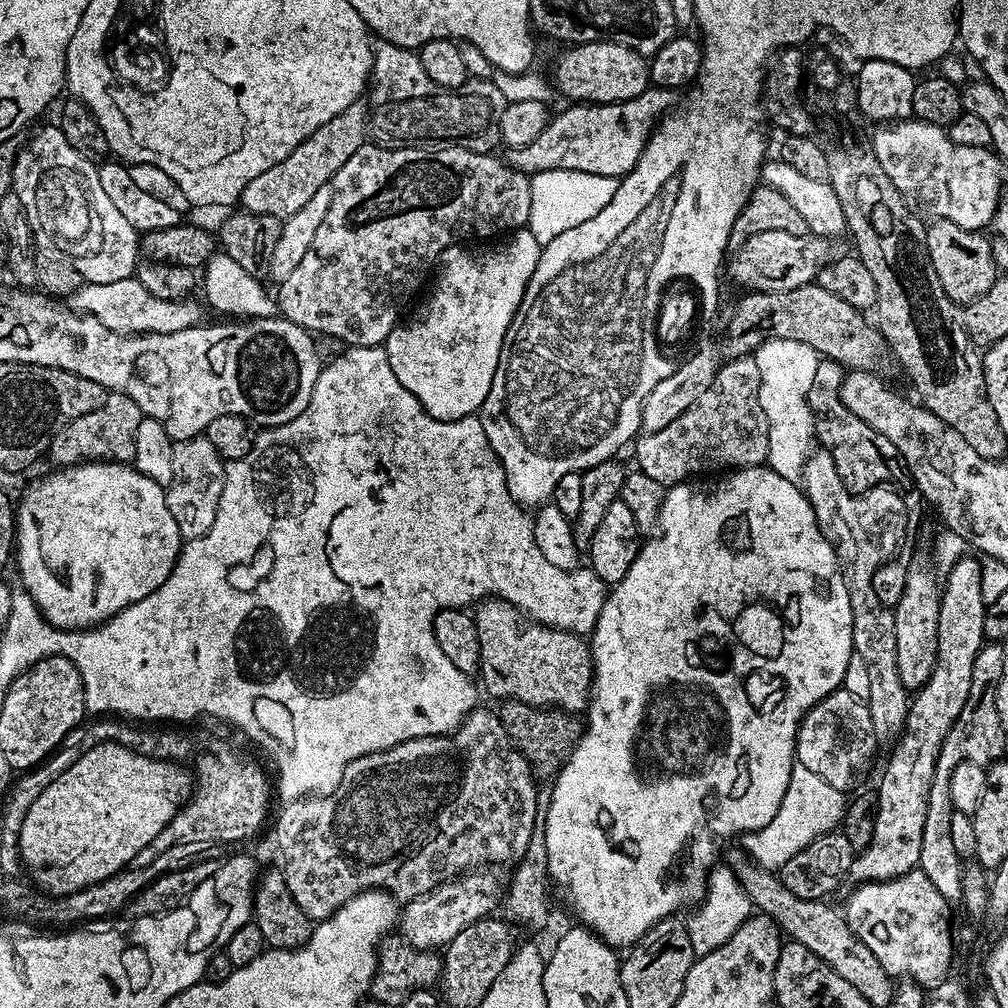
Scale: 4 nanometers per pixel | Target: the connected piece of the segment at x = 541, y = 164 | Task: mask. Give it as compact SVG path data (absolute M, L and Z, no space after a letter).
M649 86L638 98L623 100L613 104L586 104L572 102L560 112L560 116L553 115L548 124L538 134L534 142L521 148L510 148L506 152L507 163L520 172L531 174L542 170L582 170L586 174L599 176L615 176L623 178L634 170L642 150L648 145L648 138L652 135L658 121L673 107L673 93L667 88Z

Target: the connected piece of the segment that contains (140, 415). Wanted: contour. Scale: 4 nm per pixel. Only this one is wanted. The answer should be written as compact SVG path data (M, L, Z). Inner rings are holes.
M109 391L98 410L82 414L82 418L69 420L68 425L52 440L50 457L53 465L71 466L93 460L110 460L113 462L131 462L134 458L134 434L138 422L146 419L144 411L125 392Z

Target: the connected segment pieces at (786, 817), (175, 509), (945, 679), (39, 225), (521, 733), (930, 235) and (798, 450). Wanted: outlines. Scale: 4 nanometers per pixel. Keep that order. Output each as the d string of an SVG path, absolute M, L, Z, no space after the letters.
M799 766L793 767L790 786L782 798L782 806L778 806L778 814L753 832L746 832L742 837L742 847L752 861L769 870L779 870L798 850L806 850L810 842L828 832L835 832L841 827L846 796L841 789L830 786L830 782L822 782L818 774Z
M207 435L192 436L188 440L177 440L172 445L174 450L173 469L174 478L166 486L166 502L170 506L170 514L174 514L174 522L178 522L178 530L185 541L202 538L210 526L214 526L214 514L218 514L218 498L222 498L224 485L224 465L218 450L208 440Z
M971 555L961 556L943 577L934 670L926 683L915 689L908 705L904 730L895 741L896 749L880 776L874 838L870 838L870 846L863 848L852 861L848 876L854 878L853 881L893 880L911 872L920 863L922 830L926 827L926 806L934 782L934 770L938 766L938 754L946 734L950 734L950 726L954 726L958 714L962 714L962 706L966 706L970 678L974 674L974 658L978 658L986 643L981 561Z
M60 127L40 128L28 141L26 139L23 141L14 162L12 191L16 193L16 197L20 199L22 206L26 210L26 218L30 222L32 239L41 253L55 254L61 256L64 260L68 260L70 266L74 266L74 270L78 270L78 274L82 274L82 278L89 284L118 282L119 280L129 279L135 273L138 267L138 259L136 260L136 256L138 257L138 233L136 229L130 226L130 222L126 222L126 218L122 218L122 214L118 214L117 208L114 207L114 202L110 202L110 198L106 198L106 194L102 191L99 167L93 161L82 158L82 154L78 154L78 150L74 150L74 146L70 146L70 142L66 142L66 134L62 134Z
M506 700L499 705L498 715L506 734L517 750L528 759L537 777L555 777L560 767L570 758L570 754L584 733L584 724L575 715L550 708L535 708L517 700Z
M933 219L927 225L926 246L934 274L942 282L942 290L958 306L982 298L998 278L998 269L992 257L992 240L983 231L972 231L956 226L948 220Z
M789 339L768 340L760 345L754 353L758 362L759 374L759 402L762 412L766 416L767 433L769 435L767 465L786 479L797 481L802 475L808 457L811 455L815 439L815 420L809 408L809 392L814 382L815 371L820 357L810 346L802 342L793 342Z

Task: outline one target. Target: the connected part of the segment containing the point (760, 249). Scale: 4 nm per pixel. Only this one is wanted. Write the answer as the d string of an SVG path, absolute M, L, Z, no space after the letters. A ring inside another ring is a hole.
M769 226L761 232L753 232L750 236L745 236L739 242L740 249L736 253L731 253L726 264L726 276L733 280L738 287L744 288L748 292L781 292L782 290L798 290L798 286L806 286L815 281L817 274L828 264L833 264L835 260L840 260L846 255L846 248L840 245L841 241L827 236L813 236L803 234L799 236L796 232L787 232L784 226Z

